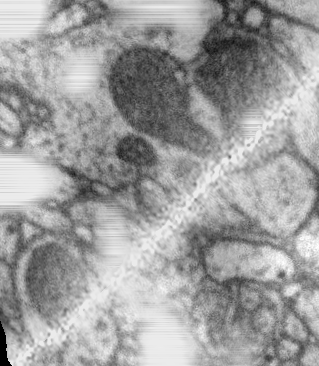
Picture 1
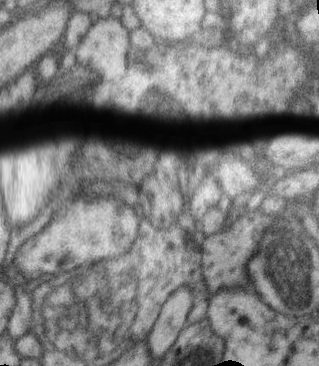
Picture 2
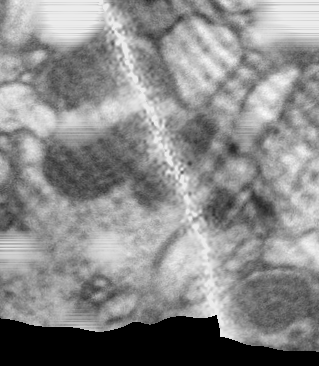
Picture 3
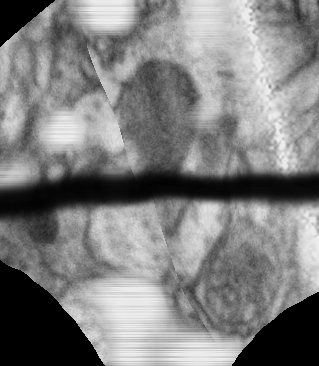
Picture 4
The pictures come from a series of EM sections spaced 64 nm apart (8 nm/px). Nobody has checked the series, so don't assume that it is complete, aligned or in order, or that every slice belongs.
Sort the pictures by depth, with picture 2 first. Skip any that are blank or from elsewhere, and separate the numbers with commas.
2, 1, 4, 3

